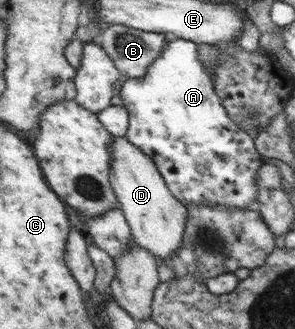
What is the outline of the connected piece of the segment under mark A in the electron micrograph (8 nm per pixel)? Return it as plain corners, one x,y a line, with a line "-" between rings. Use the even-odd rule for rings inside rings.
170,37
164,52
147,68
145,76
120,82
117,94
128,110
127,140
153,158
169,191
183,204
256,210
255,202
259,196
257,170
266,159
257,151
254,136
229,119
215,92
212,77
198,60
197,47
195,42

